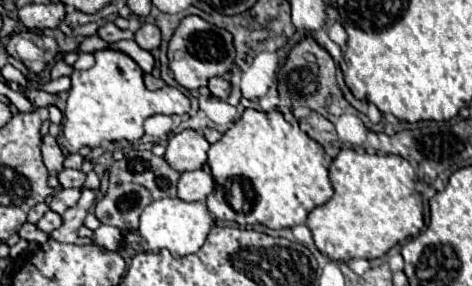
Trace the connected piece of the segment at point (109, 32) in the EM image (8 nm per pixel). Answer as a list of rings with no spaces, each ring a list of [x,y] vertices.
[[[107,22],[105,26],[101,26],[99,30],[97,30],[97,36],[101,38],[101,40],[105,40],[105,42],[117,42],[117,40],[121,40],[121,38],[133,38],[133,32],[131,30],[119,30],[113,22]]]

